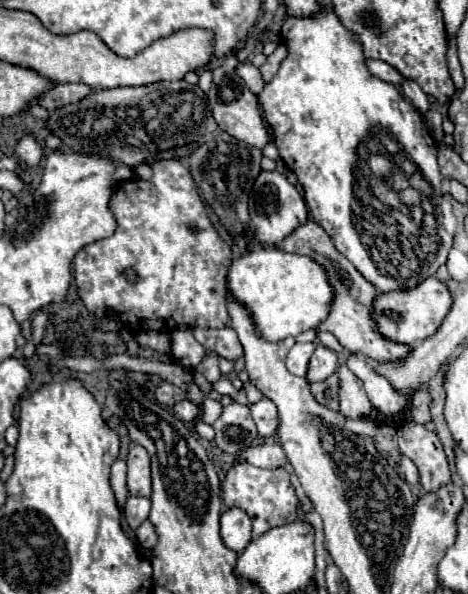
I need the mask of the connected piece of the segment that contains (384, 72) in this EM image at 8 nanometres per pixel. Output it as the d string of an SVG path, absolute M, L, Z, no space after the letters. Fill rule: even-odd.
M366 59L366 67L374 77L388 81L392 85L400 85L402 79L404 79L394 67L390 67L386 61L380 61L380 59Z

